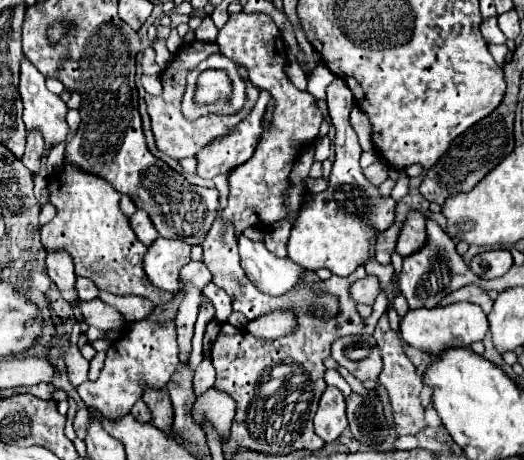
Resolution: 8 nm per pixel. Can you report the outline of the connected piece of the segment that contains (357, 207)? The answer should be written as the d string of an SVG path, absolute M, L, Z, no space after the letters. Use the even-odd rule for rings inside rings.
M334 79L326 89L326 101L328 111L332 117L332 123L336 127L336 141L334 151L336 159L332 165L332 173L328 177L328 189L322 193L308 195L302 203L302 209L294 221L294 227L290 231L286 249L288 259L292 259L296 265L318 271L318 269L330 269L334 275L350 275L358 265L368 261L368 245L374 231L384 231L394 221L394 205L396 201L386 197L382 199L378 189L368 183L368 179L362 175L362 169L358 165L362 149L358 145L358 137L348 125L350 109L354 107L354 97L348 85L344 85L342 79Z

